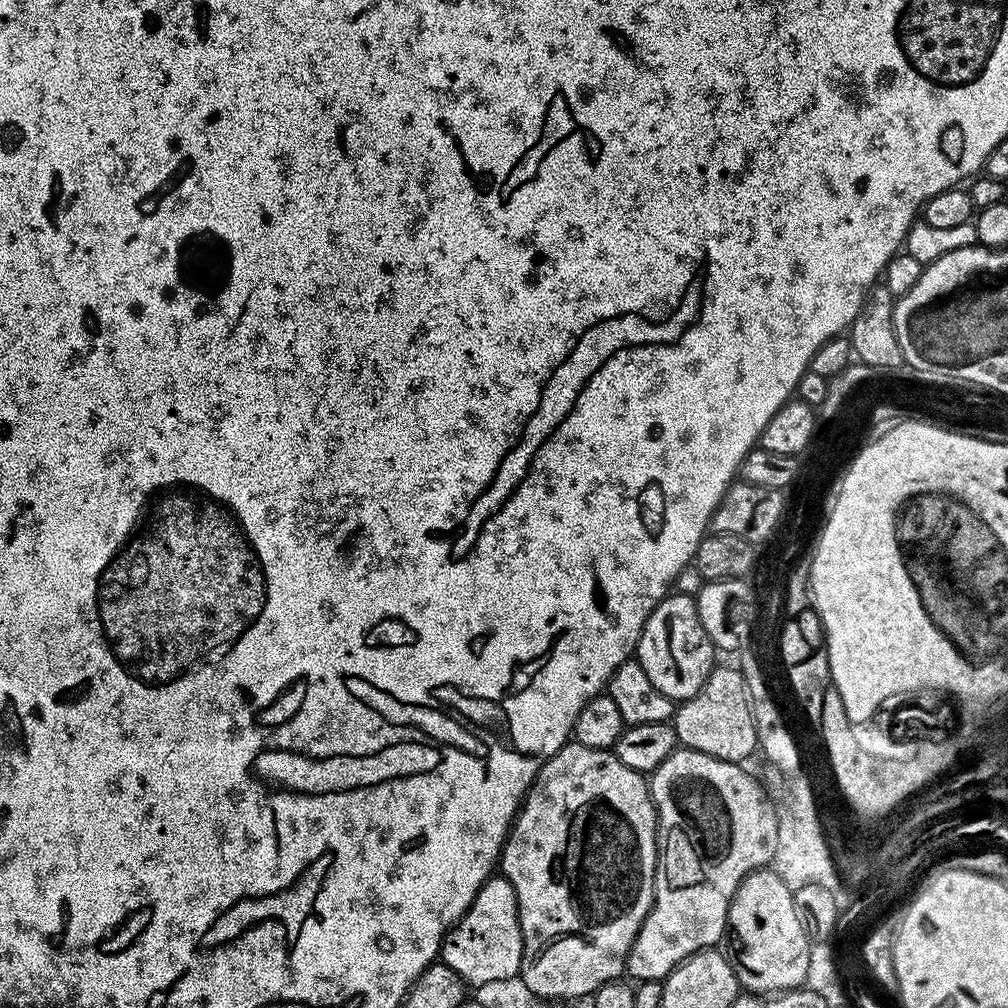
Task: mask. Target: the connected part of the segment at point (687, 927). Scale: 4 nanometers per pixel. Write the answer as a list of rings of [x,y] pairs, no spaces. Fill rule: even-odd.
[[[680,746],[675,752],[668,755],[666,760],[662,762],[662,766],[658,766],[650,774],[648,780],[648,790],[652,793],[652,804],[656,808],[656,885],[654,886],[654,898],[652,899],[652,908],[646,914],[646,918],[642,922],[642,926],[638,930],[638,934],[634,938],[634,946],[630,946],[630,954],[624,963],[627,975],[633,981],[642,980],[659,980],[661,982],[667,980],[668,976],[680,965],[684,960],[689,960],[694,954],[699,952],[707,952],[715,949],[720,939],[725,939],[728,932],[728,911],[730,910],[730,902],[734,898],[734,894],[738,890],[738,886],[745,880],[751,872],[758,872],[761,868],[771,865],[772,855],[776,848],[776,839],[778,838],[777,809],[768,801],[768,796],[764,793],[764,788],[744,769],[740,764],[731,764],[725,760],[718,758],[710,758],[710,754],[702,754],[698,750],[690,750],[689,748]]]

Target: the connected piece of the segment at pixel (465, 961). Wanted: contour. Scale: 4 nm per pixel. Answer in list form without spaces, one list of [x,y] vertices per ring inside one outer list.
[[[493,874],[478,890],[474,902],[466,910],[466,914],[457,920],[444,935],[440,947],[439,959],[454,974],[461,976],[468,986],[477,986],[486,982],[501,981],[506,978],[519,977],[520,963],[524,957],[524,939],[520,929],[520,915],[518,914],[518,898],[514,886],[503,874]]]

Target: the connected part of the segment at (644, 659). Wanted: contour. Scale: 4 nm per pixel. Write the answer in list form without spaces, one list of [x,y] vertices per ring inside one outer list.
[[[669,594],[650,614],[640,640],[636,643],[634,656],[657,690],[662,690],[662,694],[666,694],[674,702],[683,702],[698,694],[711,674],[714,667],[712,652],[714,653],[714,645],[698,618],[695,599]]]

